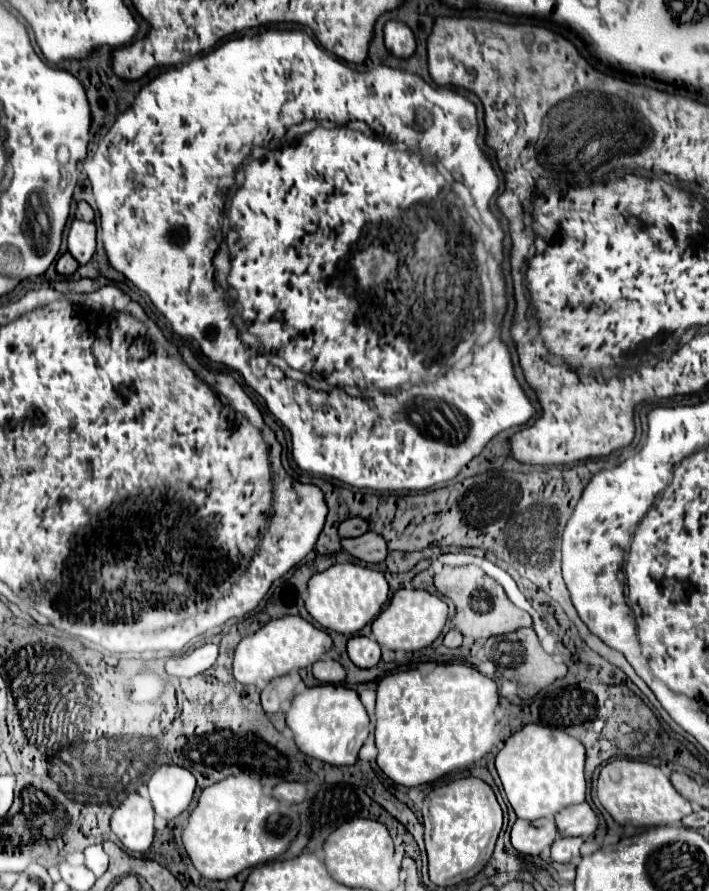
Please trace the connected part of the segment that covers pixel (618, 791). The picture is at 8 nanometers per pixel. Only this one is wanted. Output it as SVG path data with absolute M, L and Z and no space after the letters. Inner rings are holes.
M616 758L608 762L598 776L598 800L606 812L622 826L670 826L692 812L690 802L682 798L672 786L670 778L652 764Z

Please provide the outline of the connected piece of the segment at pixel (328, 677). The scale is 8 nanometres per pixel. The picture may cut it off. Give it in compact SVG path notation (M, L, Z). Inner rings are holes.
M324 658L324 660L318 660L314 666L312 666L312 674L316 680L324 682L324 684L342 684L344 682L344 668L332 660L332 658Z

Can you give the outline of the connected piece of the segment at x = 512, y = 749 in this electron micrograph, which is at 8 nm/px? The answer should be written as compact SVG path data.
M526 724L514 732L496 756L496 770L508 802L516 816L524 820L550 818L570 804L584 802L586 796L584 746L580 740L558 728Z

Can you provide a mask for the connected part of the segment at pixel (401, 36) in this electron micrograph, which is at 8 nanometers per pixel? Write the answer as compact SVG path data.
M396 20L386 22L384 26L384 44L396 58L410 58L416 50L416 40L412 30Z

